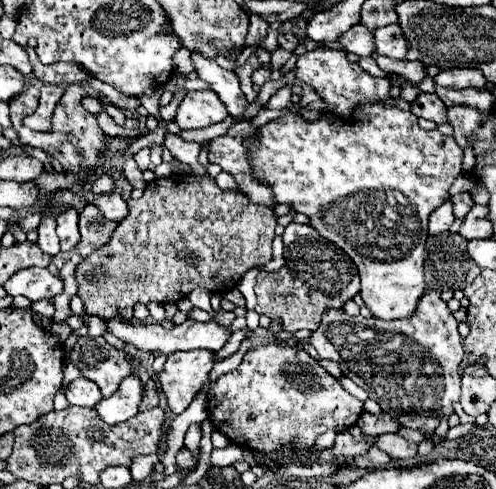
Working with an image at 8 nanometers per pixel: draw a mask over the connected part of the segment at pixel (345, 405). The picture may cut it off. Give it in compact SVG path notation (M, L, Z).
M267 344L245 354L239 368L221 374L207 392L207 412L215 430L225 434L233 444L267 454L279 462L301 460L307 456L315 438L327 430L345 432L357 424L363 414L363 402L353 398L309 352L291 346Z

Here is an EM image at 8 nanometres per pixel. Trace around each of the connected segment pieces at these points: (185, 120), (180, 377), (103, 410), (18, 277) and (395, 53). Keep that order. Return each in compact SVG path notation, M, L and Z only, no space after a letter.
M195 90L185 94L177 108L175 122L181 130L193 130L223 122L227 116L227 106L219 100L219 96L215 96L213 90Z
M211 350L173 352L167 356L163 372L159 372L161 388L173 414L181 414L193 400L195 392L209 382L209 372L217 364Z
M131 374L131 376L127 376L127 380L123 380L123 384L119 386L119 392L115 392L115 396L103 398L95 408L99 410L99 416L107 424L117 424L139 412L137 408L143 400L143 394L145 394L145 384L141 382L141 378L137 374Z
M25 268L15 272L3 286L9 296L25 296L31 302L51 300L63 292L63 282L47 268Z
M389 24L375 30L375 44L377 52L395 60L403 60L407 56L407 40L403 36L403 30L399 24Z

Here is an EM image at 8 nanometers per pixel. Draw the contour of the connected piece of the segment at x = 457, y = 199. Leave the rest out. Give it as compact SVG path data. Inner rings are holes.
M469 192L455 194L451 200L453 200L453 214L455 214L455 218L465 218L467 212L469 212L469 210L473 208L473 204L475 204Z

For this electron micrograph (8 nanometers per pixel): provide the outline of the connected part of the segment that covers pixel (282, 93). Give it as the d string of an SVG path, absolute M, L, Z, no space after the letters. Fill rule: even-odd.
M283 86L283 88L279 88L279 90L271 96L271 100L267 102L267 106L279 110L279 108L289 106L289 102L291 102L291 86Z

